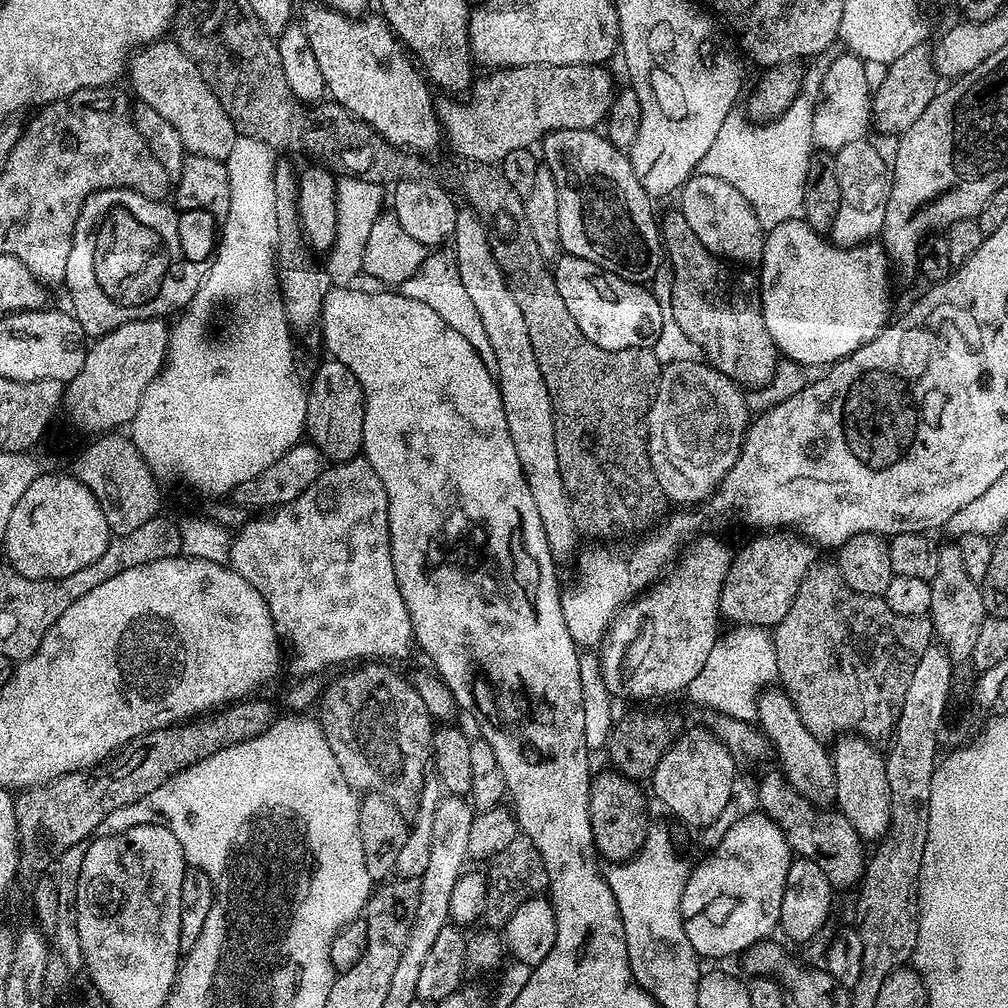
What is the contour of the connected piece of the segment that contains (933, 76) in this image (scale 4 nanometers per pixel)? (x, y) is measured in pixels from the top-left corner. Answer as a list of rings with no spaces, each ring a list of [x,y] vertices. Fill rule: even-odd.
[[[922,43],[888,65],[882,86],[878,86],[871,97],[874,124],[881,128],[881,133],[902,134],[910,130],[910,126],[914,126],[914,122],[922,118],[926,106],[930,106],[932,99],[938,94],[936,61],[933,49],[928,47],[927,43]]]

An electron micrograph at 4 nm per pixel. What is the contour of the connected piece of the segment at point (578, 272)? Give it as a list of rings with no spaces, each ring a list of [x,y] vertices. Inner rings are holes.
[[[567,254],[561,255],[555,261],[554,275],[558,294],[562,294],[562,302],[566,302],[566,310],[570,310],[574,322],[578,322],[578,330],[582,330],[582,334],[586,334],[590,342],[606,350],[655,349],[657,347],[656,343],[659,342],[660,335],[664,332],[666,312],[659,299],[653,293],[652,296],[648,293],[647,287],[631,284],[628,280],[623,280],[621,276],[615,276],[608,268],[600,268],[594,262]]]

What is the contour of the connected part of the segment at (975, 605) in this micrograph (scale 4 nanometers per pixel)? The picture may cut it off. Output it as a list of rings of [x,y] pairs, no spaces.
[[[956,542],[939,545],[938,570],[936,576],[930,581],[932,593],[930,594],[930,619],[933,633],[938,637],[939,643],[945,652],[953,658],[971,657],[974,646],[978,642],[978,634],[982,630],[986,613],[979,583],[971,580],[969,574],[963,569],[962,555]]]

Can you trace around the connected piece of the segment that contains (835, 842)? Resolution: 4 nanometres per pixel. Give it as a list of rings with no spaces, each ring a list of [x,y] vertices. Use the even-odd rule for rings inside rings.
[[[768,776],[761,782],[760,804],[764,807],[761,809],[783,828],[793,853],[815,862],[833,889],[855,889],[863,881],[866,871],[866,844],[861,840],[858,830],[854,830],[854,826],[850,826],[850,822],[839,811],[815,808],[781,777],[780,780],[776,776]]]

